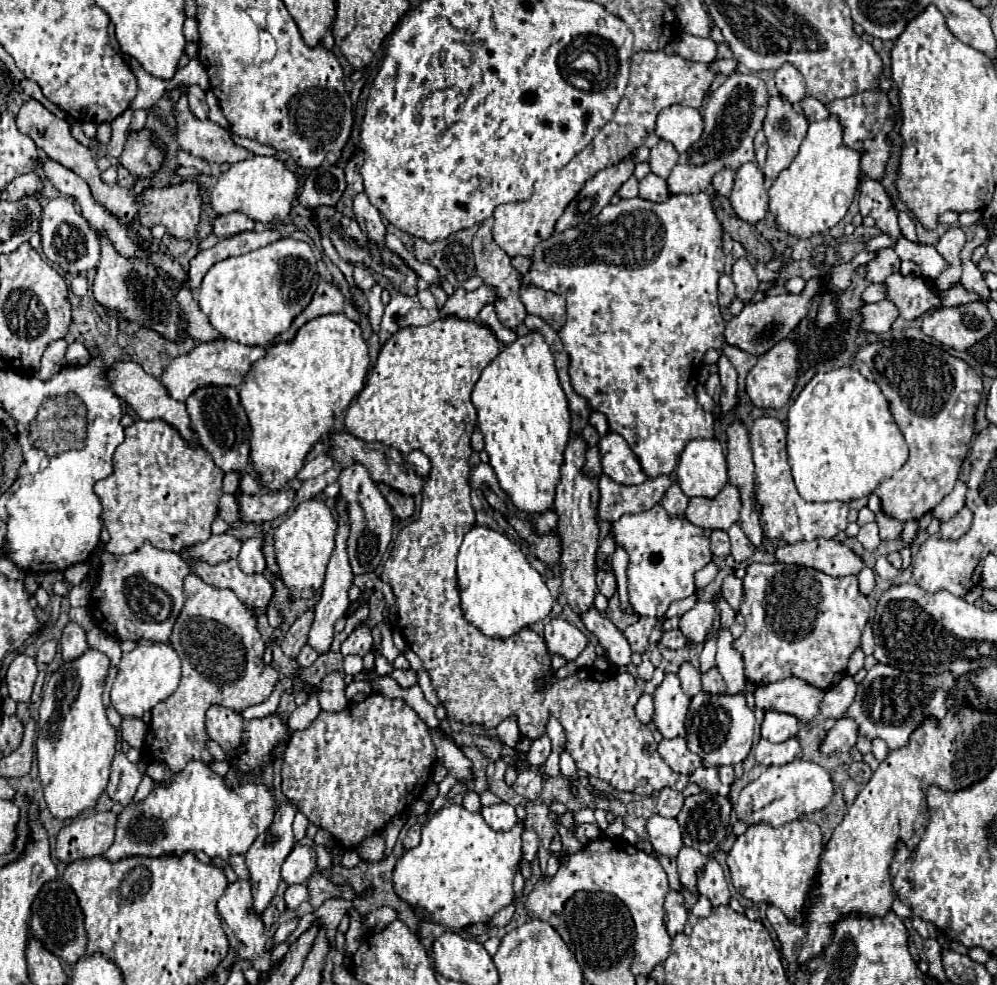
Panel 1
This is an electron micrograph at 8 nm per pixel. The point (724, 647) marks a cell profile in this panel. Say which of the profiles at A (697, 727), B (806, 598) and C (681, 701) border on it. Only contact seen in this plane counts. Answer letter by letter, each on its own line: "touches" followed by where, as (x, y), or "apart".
A: touches (734, 694)
B: touches (742, 659)
C: apart

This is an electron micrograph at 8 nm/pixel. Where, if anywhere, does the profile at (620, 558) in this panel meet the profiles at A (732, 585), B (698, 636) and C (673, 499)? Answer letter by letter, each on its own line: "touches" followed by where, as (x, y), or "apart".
A: apart
B: apart
C: apart

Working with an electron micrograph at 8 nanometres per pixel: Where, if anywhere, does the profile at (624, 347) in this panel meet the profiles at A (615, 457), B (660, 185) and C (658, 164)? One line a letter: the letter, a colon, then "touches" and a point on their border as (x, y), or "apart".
A: touches (632, 451)
B: touches (653, 200)
C: apart

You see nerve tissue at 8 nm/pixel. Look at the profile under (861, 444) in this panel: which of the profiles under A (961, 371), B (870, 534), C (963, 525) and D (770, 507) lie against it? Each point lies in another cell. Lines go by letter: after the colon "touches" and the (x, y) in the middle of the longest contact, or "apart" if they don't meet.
A: touches (893, 419)
B: apart
C: apart
D: touches (793, 478)

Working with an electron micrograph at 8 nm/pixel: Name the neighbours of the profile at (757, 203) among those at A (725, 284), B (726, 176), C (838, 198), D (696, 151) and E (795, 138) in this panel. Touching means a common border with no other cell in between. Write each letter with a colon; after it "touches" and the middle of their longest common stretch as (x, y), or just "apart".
A: apart
B: touches (732, 185)
C: touches (768, 196)
D: touches (744, 163)
E: touches (764, 175)

